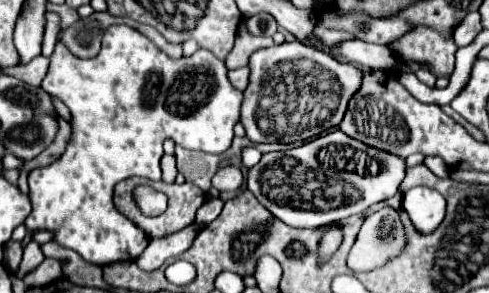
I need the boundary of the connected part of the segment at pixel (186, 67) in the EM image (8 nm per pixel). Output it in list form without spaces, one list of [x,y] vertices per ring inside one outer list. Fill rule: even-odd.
[[[127,25],[109,27],[103,35],[103,47],[93,59],[79,59],[61,41],[57,41],[49,73],[41,87],[67,105],[71,113],[73,137],[57,161],[29,173],[27,181],[33,209],[25,219],[25,227],[29,231],[51,231],[55,243],[77,251],[87,263],[101,267],[117,261],[135,261],[149,245],[147,235],[143,235],[133,221],[115,209],[113,187],[133,175],[161,181],[161,155],[165,139],[172,139],[185,149],[205,153],[227,151],[233,141],[233,125],[239,121],[239,107],[243,99],[243,93],[229,83],[225,63],[213,53],[199,49],[191,57],[169,59],[145,35]]]

